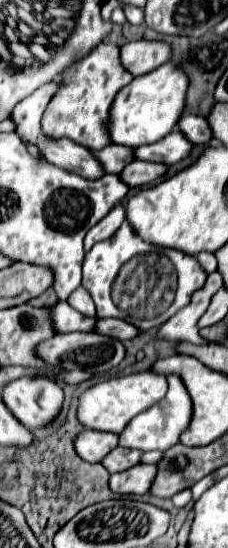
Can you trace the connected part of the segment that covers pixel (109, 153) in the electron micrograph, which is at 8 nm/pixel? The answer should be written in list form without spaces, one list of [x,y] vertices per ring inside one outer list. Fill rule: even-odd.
[[[110,144],[106,148],[102,148],[102,152],[92,152],[98,156],[98,160],[102,160],[102,164],[106,164],[106,172],[110,174],[118,174],[124,170],[124,166],[128,166],[130,162],[134,162],[134,148],[128,146],[120,146],[120,144]]]

